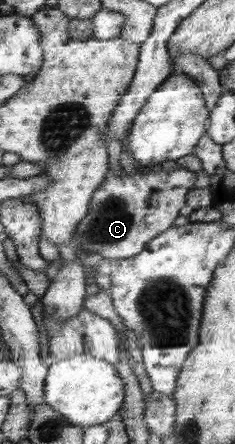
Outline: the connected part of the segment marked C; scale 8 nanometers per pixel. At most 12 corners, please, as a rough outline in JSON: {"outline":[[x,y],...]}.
{"outline":[[110,173],[72,244],[133,259],[187,205],[197,175]]}

